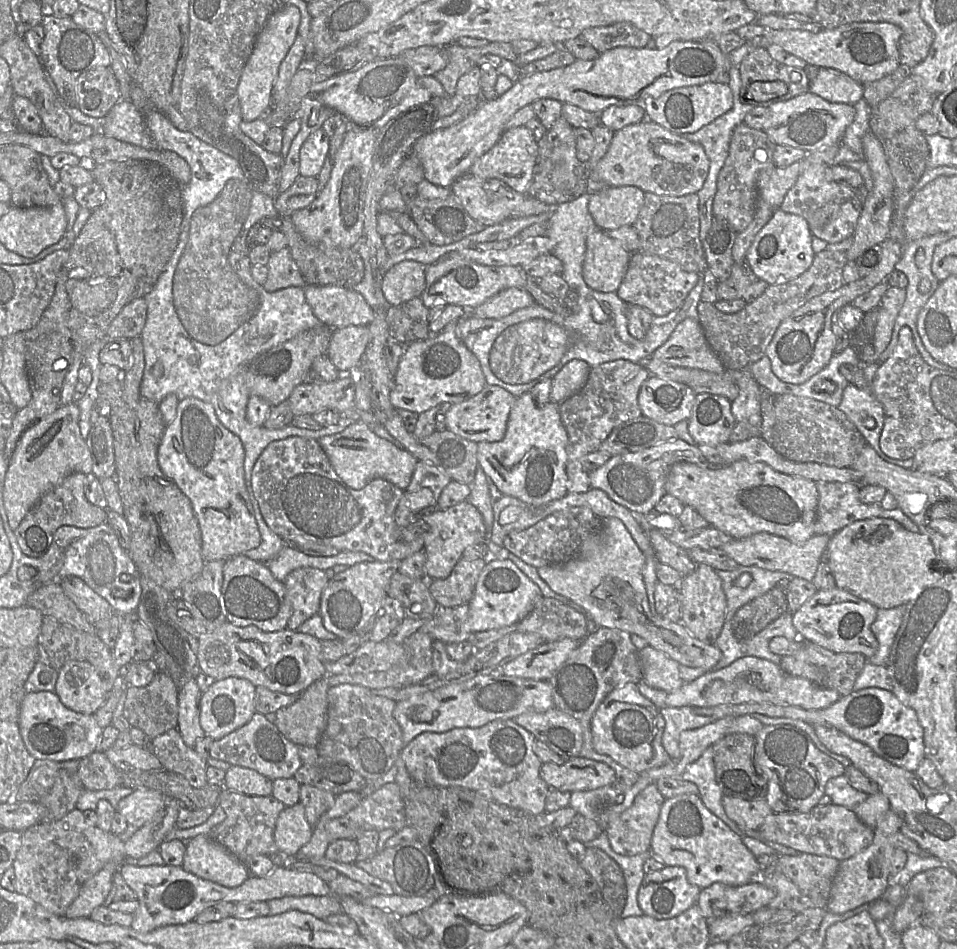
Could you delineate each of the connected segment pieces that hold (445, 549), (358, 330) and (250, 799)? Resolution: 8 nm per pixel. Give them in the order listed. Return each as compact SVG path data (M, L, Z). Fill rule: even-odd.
M468 500L462 501L447 509L437 509L431 514L422 514L423 521L429 525L429 531L424 533L424 563L426 580L447 578L463 552L470 546L488 542L488 533L483 517L477 508Z
M347 326L332 330L327 355L342 373L354 373L363 363L370 340L367 326Z
M223 788L218 805L223 808L226 818L210 830L210 838L225 847L245 865L247 859L254 855L270 856L278 853L274 829L279 814L285 808L282 802L273 795L249 796Z

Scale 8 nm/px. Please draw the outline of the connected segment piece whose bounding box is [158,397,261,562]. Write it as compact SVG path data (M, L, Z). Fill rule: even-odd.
M194 397L179 400L175 419L167 424L158 447L161 470L172 478L190 499L202 536L205 562L228 560L259 546L261 535L246 488L244 473L245 450L240 438L218 419L212 404Z

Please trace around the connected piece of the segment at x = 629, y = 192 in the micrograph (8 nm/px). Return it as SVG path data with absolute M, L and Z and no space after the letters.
M609 186L590 195L588 210L596 226L610 231L632 226L644 204L645 192L635 186Z

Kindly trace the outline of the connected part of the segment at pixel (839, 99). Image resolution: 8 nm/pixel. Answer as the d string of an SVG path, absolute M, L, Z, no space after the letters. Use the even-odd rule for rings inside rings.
M820 67L817 75L809 82L809 92L832 103L846 103L854 105L861 98L863 99L863 91L864 87L861 83L836 69Z

